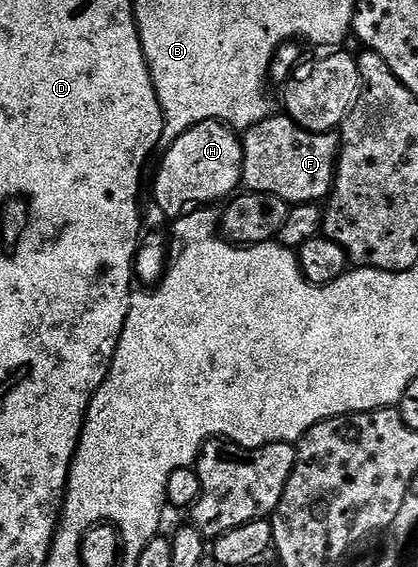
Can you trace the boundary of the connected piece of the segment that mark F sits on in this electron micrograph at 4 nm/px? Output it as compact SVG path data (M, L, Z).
M269 115L268 119L258 122L243 133L244 173L243 187L249 193L261 192L277 196L289 206L301 204L320 204L332 194L336 182L336 159L340 157L340 137L335 131L312 133L296 125L288 115Z

